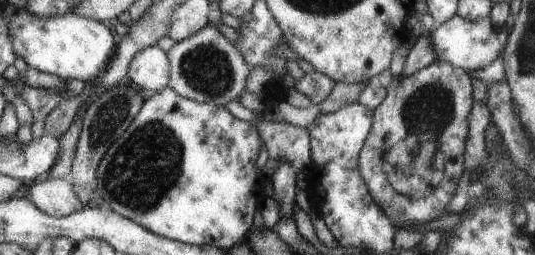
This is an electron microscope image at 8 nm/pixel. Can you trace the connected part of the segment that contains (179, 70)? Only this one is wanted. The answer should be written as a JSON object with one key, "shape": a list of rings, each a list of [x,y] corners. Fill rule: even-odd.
{"shape":[[[207,24],[197,33],[174,43],[167,55],[172,69],[170,86],[181,97],[201,103],[225,106],[246,91],[245,83],[252,69],[249,69],[238,46],[231,43],[212,25]]]}

